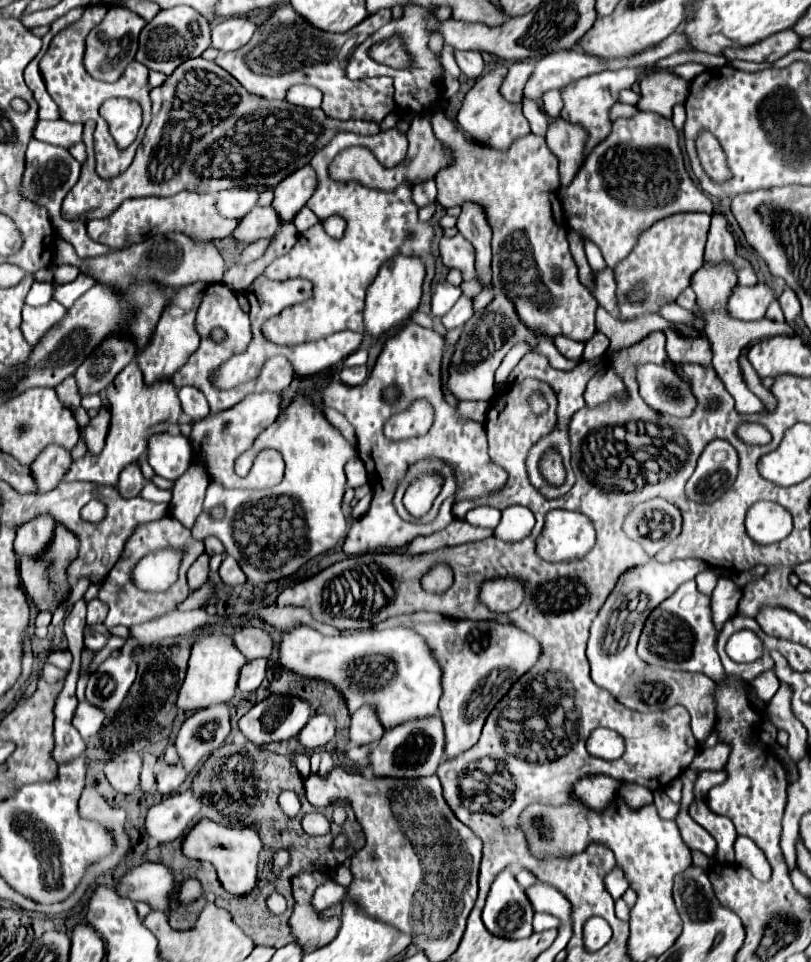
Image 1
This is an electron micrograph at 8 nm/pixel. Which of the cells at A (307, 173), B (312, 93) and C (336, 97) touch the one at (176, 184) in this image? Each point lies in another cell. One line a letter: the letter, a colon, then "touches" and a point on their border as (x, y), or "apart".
A: touches (288, 175)
B: touches (301, 105)
C: touches (243, 85)

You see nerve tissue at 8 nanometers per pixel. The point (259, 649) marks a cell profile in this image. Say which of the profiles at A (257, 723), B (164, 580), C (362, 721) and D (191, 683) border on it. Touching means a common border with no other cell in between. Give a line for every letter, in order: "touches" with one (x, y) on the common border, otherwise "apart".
A: apart
B: apart
C: apart
D: touches (236, 647)

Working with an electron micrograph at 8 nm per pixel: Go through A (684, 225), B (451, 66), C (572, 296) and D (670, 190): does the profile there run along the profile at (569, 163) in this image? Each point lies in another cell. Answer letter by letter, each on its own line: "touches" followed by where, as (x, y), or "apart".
A: apart
B: apart
C: touches (555, 157)
D: touches (575, 174)

